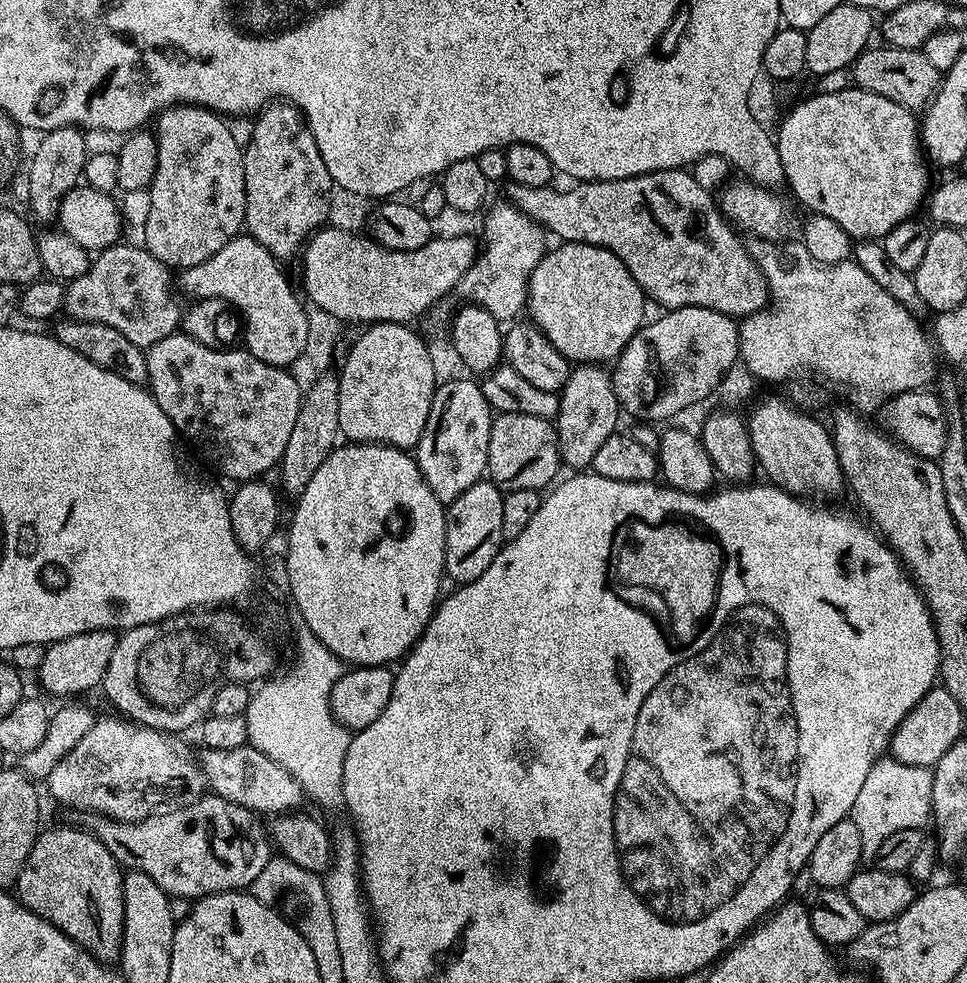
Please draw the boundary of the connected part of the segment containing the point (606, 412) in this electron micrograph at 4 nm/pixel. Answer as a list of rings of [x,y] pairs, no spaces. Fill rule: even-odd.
[[[576,364],[569,371],[568,380],[560,389],[560,409],[554,423],[558,434],[560,459],[572,470],[589,467],[606,438],[610,438],[621,427],[622,409],[612,385],[611,375],[598,364]]]

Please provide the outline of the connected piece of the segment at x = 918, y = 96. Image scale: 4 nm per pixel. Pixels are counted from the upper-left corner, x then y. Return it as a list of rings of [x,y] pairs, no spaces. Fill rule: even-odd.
[[[879,47],[865,48],[864,53],[854,61],[850,69],[851,83],[863,92],[882,94],[882,98],[890,98],[890,102],[898,102],[898,106],[903,108],[927,109],[940,86],[941,72],[928,61],[921,49]]]

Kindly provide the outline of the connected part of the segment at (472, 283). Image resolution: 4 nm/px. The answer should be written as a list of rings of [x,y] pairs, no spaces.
[[[494,204],[487,209],[488,217],[484,216],[482,220],[482,244],[488,249],[485,252],[483,249],[477,255],[470,270],[462,274],[462,282],[458,282],[454,292],[455,295],[461,296],[461,301],[485,308],[487,312],[494,314],[496,320],[512,322],[519,317],[516,316],[519,312],[521,315],[525,311],[528,283],[534,274],[534,266],[538,266],[546,251],[546,233],[539,224],[519,212],[513,204]]]

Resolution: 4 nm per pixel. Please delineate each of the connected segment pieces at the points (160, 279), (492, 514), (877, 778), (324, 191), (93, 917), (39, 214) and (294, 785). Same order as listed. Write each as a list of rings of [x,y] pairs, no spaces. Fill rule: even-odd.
[[[117,242],[99,252],[82,278],[71,281],[65,287],[62,312],[69,320],[102,322],[102,326],[114,326],[114,330],[126,334],[134,346],[147,350],[181,327],[182,305],[176,301],[175,295],[173,273],[162,262],[158,262],[154,254],[150,254],[145,247]]]
[[[479,480],[446,508],[446,542],[444,543],[444,576],[457,585],[474,582],[494,562],[505,543],[502,534],[504,492],[491,480]]]
[[[891,756],[879,757],[872,764],[851,807],[849,817],[861,836],[862,855],[875,859],[879,848],[898,830],[923,829],[932,813],[933,769],[906,766]]]
[[[273,102],[265,105],[255,120],[252,138],[244,148],[245,229],[277,260],[286,262],[327,221],[334,185],[320,145],[299,108]]]
[[[45,827],[36,837],[22,874],[18,874],[14,892],[25,908],[62,930],[93,958],[116,962],[124,933],[123,881],[124,872],[114,854],[91,831]]]
[[[73,126],[55,128],[39,137],[40,145],[33,150],[32,161],[28,164],[28,208],[32,211],[33,221],[55,221],[60,215],[62,198],[66,198],[66,194],[81,183],[90,155],[90,147],[84,141],[84,136],[81,129]]]
[[[249,743],[234,750],[204,748],[201,753],[198,756],[198,763],[200,769],[204,771],[207,787],[226,802],[236,803],[255,814],[265,812],[268,818],[287,814],[299,809],[303,805],[300,803],[305,803],[304,791],[302,786],[298,786],[298,782],[294,782],[294,774],[278,766],[274,758],[266,758],[266,754],[262,754]]]

